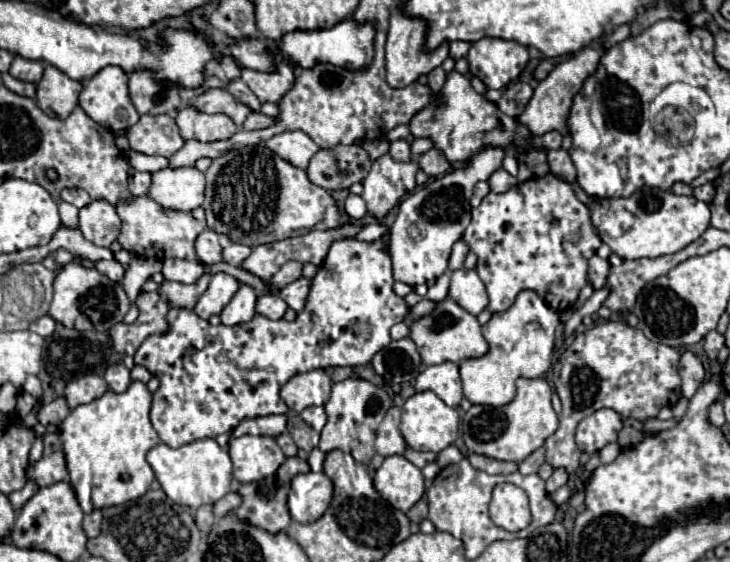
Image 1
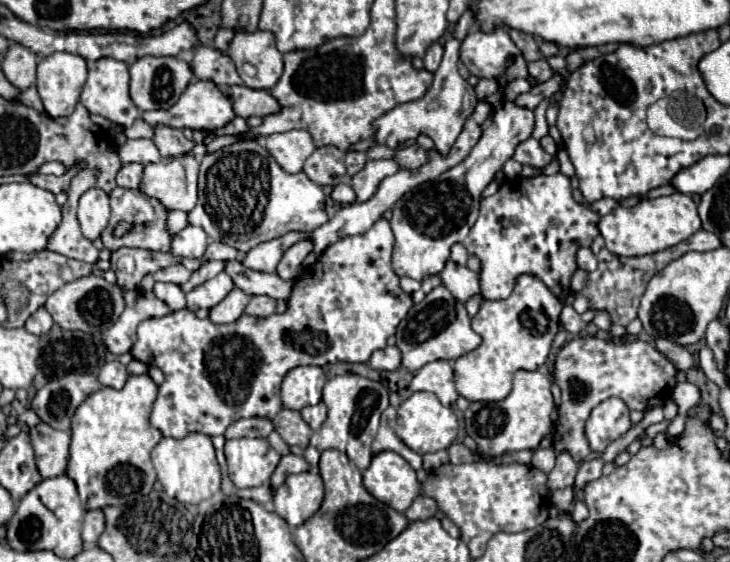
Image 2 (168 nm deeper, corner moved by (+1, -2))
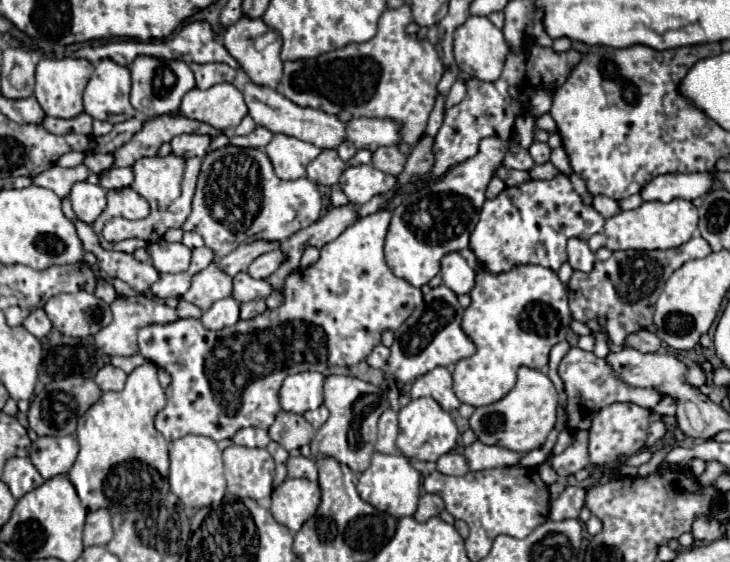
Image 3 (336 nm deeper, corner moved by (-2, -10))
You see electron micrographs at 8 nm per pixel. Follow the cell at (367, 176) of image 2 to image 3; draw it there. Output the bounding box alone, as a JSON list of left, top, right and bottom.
[338,164,396,204]

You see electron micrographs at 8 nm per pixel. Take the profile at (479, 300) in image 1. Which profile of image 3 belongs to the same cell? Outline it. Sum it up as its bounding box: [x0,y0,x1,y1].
[440,252,476,294]

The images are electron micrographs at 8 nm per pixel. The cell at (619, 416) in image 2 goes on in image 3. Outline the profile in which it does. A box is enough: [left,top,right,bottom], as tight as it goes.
[588,402,676,468]

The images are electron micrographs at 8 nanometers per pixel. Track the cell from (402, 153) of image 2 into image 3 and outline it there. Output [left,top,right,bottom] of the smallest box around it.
[372,146,406,176]

